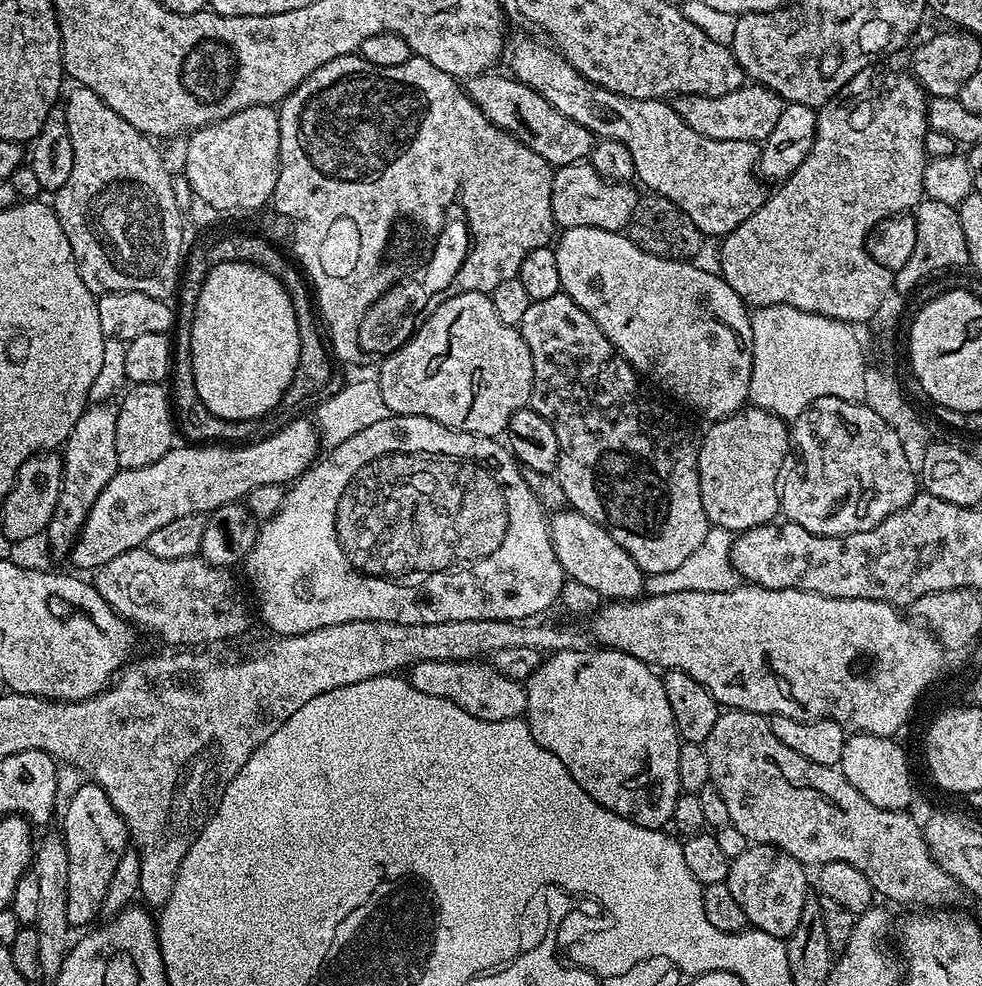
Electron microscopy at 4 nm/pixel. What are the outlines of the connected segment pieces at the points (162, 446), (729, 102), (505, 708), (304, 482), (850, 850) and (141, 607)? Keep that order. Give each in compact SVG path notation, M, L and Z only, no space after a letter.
M134 384L127 389L124 401L118 404L118 428L114 430L114 450L118 450L121 469L150 466L174 447L174 409L169 389L164 384Z
M755 82L745 83L743 88L721 96L689 96L680 94L675 97L676 113L698 134L719 140L750 140L762 142L774 130L778 116L782 114L785 101L777 92Z
M476 658L418 662L410 669L410 683L422 690L422 694L434 694L434 698L446 698L454 702L454 706L462 706L474 720L520 720L528 711L525 685L519 680L506 678L506 674L498 674L491 663Z
M389 414L384 420L376 422L372 426L367 426L364 430L358 431L353 437L347 438L341 444L335 445L328 457L317 459L316 463L297 478L296 481L284 492L284 500L280 509L268 520L259 525L259 532L254 546L249 550L246 559L246 569L248 568L248 580L252 583L252 588L256 591L256 596L260 599L260 616L264 619L264 624L272 632L277 632L277 637L297 636L306 634L310 630L318 630L326 626L335 624L345 624L355 620L385 620L391 624L433 624L434 622L466 622L467 620L518 620L527 621L534 618L538 612L544 611L552 603L556 604L560 599L560 591L565 582L564 571L554 554L554 546L550 538L550 520L546 515L546 509L534 498L530 486L526 486L526 478L522 478L520 473L521 465L517 464L516 457L499 439L490 436L475 436L469 432L455 432L452 428L442 426L430 418L421 416L397 416Z
M739 710L721 711L718 722L714 722L714 730L710 730L710 738L706 738L703 743L706 752L707 761L710 762L710 783L718 790L718 794L722 794L722 799L726 802L727 810L730 814L730 824L733 824L741 834L746 834L746 838L753 844L768 844L770 847L780 849L787 855L792 855L800 864L805 866L819 866L826 862L850 862L850 866L862 870L862 874L866 874L866 878L870 882L873 893L877 897L885 896L888 900L893 900L896 904L940 904L936 906L948 906L952 899L958 893L958 885L956 880L950 874L946 874L946 870L942 870L942 866L938 866L938 862L934 862L934 858L928 849L928 843L924 837L923 827L911 816L911 811L901 810L891 812L890 810L882 810L882 806L874 806L874 802L870 802L866 798L862 798L862 794L858 794L858 790L854 790L854 786L850 786L850 782L844 777L839 767L831 768L830 766L822 766L818 762L810 762L810 758L802 758L802 754L790 750L790 746L782 746L782 742L778 742L778 738L774 738L774 734L770 730L770 719L767 715L758 712L741 712Z
M141 546L126 550L126 554L118 554L118 558L110 558L110 562L95 569L94 583L98 594L106 598L108 605L137 629L145 628L146 631L153 632L158 639L165 640L168 644L176 644L172 646L204 646L200 644L228 640L231 636L242 635L248 628L248 604L232 575L229 569L215 568L199 555L171 561L158 558Z

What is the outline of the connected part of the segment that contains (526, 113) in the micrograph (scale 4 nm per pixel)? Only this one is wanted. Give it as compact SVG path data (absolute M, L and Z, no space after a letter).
M496 74L469 76L466 80L468 96L480 107L482 114L486 114L491 124L497 124L503 132L513 134L519 133L521 124L526 143L556 168L578 164L591 157L594 137L590 130L586 130L586 126L580 126L578 122L574 122L574 118L568 118L566 114L556 110L550 102L546 102L546 98L542 98L542 94L538 94L538 90L521 84L511 75L492 75Z

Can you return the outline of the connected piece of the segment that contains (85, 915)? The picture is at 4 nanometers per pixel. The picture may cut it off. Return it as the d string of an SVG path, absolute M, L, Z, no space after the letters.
M87 782L68 800L68 809L64 812L64 832L62 839L65 852L69 856L69 890L66 897L66 916L72 926L88 924L95 916L101 915L100 907L106 898L106 890L110 886L110 878L114 878L114 870L118 867L118 858L130 846L130 837L126 822L114 810L110 798L94 782Z

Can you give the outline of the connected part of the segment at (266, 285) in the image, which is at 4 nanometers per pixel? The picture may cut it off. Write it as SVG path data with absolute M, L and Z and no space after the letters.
M226 260L209 268L201 282L193 332L190 334L190 354L193 360L194 386L200 402L207 410L224 420L254 420L281 407L284 391L294 378L298 366L300 340L298 322L291 298L266 270L257 264L241 260Z

